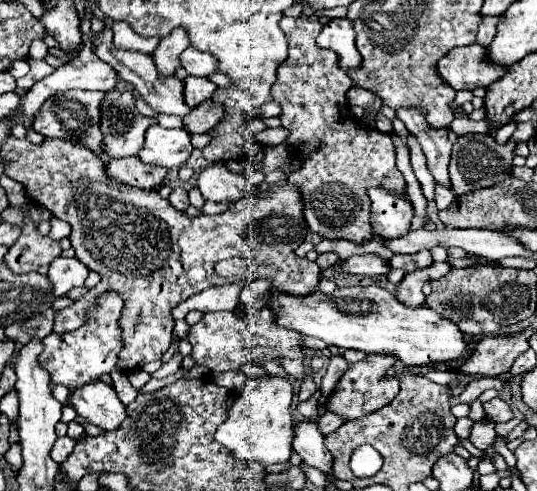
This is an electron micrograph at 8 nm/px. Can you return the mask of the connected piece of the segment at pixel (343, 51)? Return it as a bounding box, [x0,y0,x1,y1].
[316,18,360,70]

